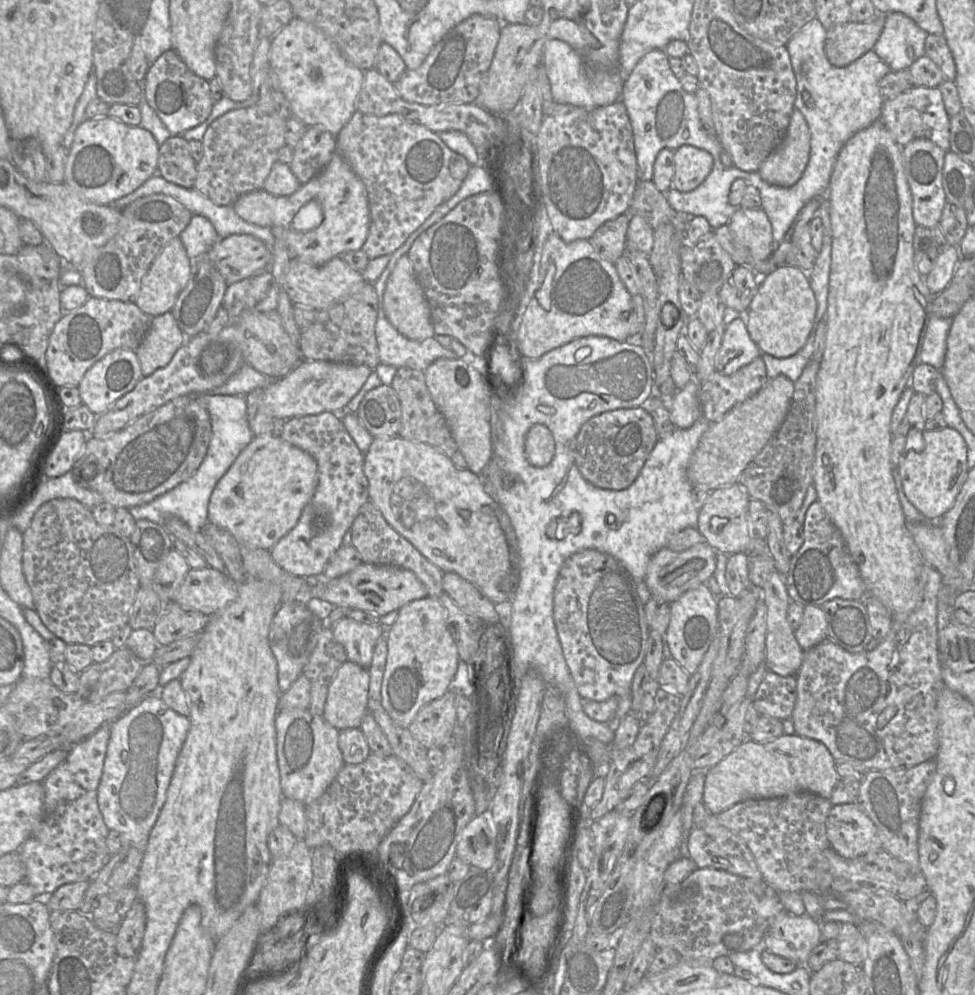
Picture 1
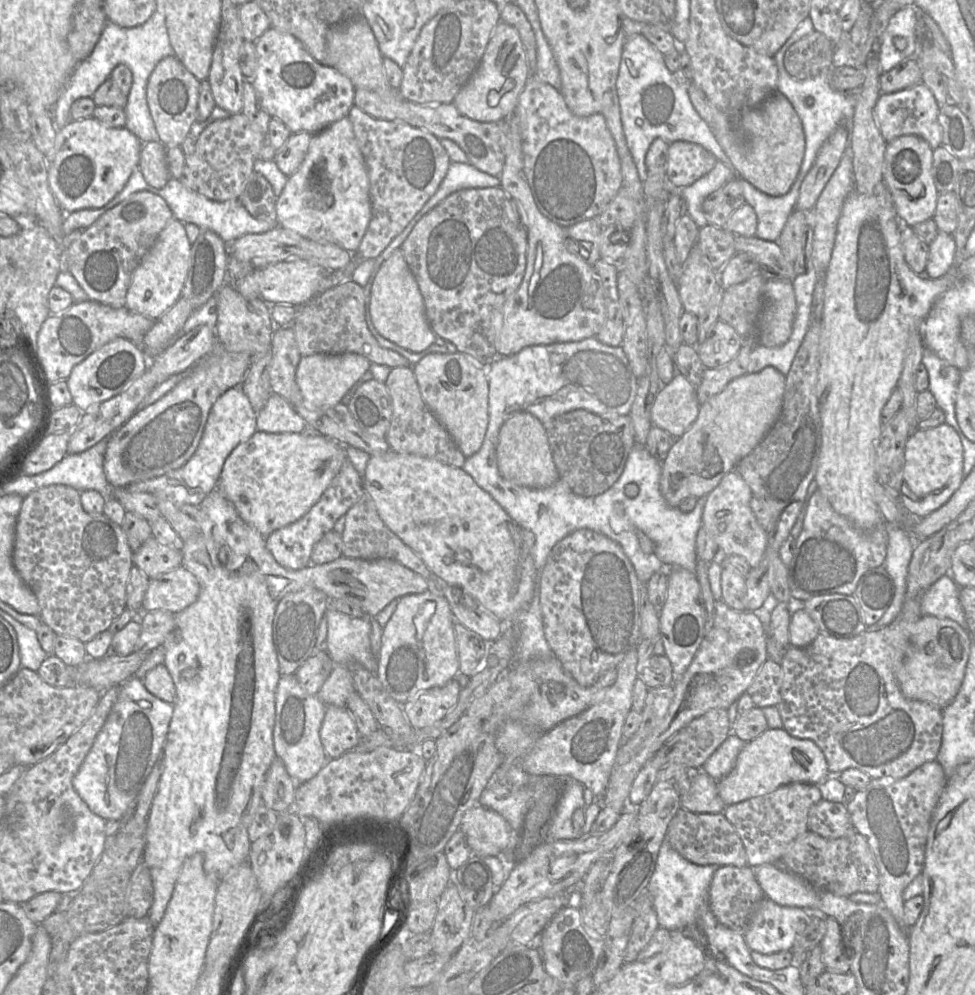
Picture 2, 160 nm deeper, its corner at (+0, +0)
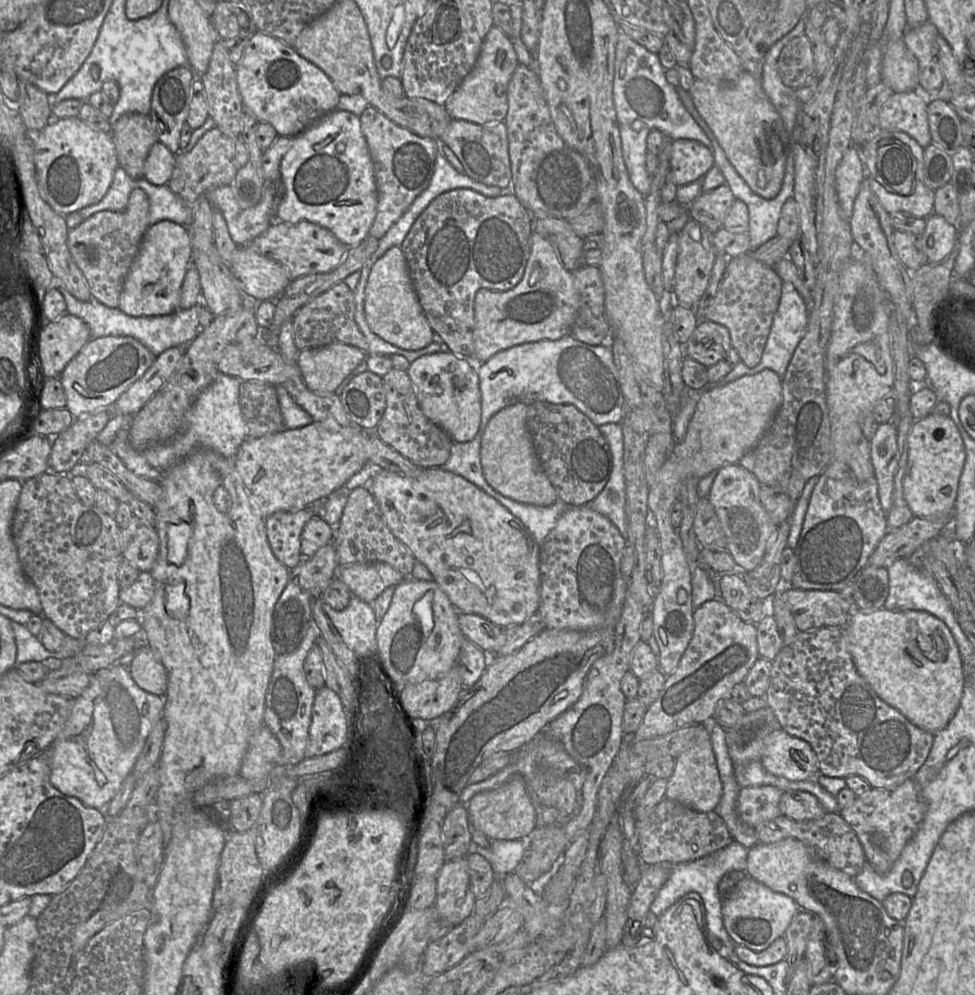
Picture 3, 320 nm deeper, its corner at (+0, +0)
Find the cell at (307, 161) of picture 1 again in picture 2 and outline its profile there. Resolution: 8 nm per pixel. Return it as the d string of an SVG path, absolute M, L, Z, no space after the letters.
M307 132L291 134L286 143L276 152L274 161L286 176L293 175L302 164L311 138L312 134Z

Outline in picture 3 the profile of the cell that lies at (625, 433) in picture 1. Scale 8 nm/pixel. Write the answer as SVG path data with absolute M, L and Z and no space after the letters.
M549 402L526 405L527 428L542 469L558 499L568 506L589 504L602 491L612 470L610 448L598 426L574 405Z

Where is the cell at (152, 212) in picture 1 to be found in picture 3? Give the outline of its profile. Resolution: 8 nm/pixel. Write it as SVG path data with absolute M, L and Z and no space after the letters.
M136 188L125 210L98 212L69 230L68 249L86 278L93 298L110 308L119 307L126 276L149 227L149 199L142 189Z

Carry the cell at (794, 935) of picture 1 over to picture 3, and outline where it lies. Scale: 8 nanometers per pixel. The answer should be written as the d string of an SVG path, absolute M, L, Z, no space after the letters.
M746 875L732 894L723 900L722 916L725 929L735 944L754 951L763 951L777 938L784 936L799 907L790 897L774 892Z

